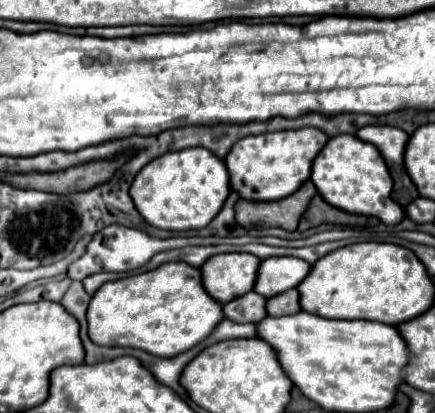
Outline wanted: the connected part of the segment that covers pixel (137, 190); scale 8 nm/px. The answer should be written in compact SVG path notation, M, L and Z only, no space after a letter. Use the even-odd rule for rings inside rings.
M205 148L167 152L139 170L139 176L131 184L131 198L137 212L151 226L171 232L205 228L217 216L229 192L229 174L223 160Z

